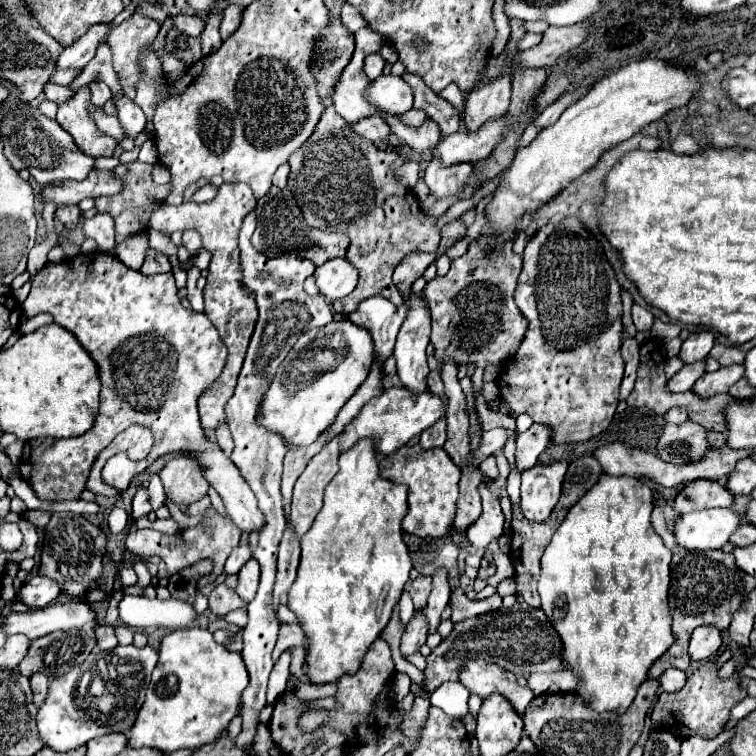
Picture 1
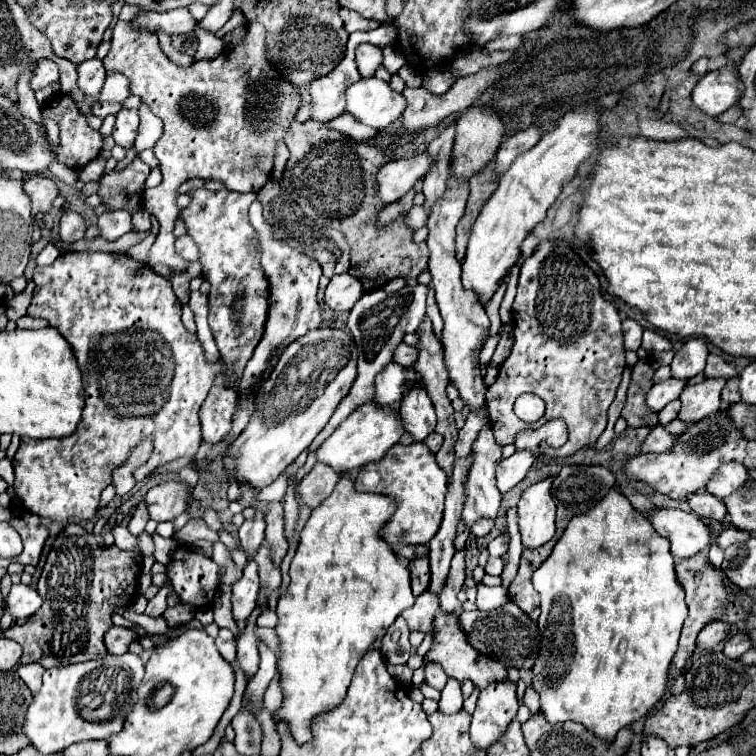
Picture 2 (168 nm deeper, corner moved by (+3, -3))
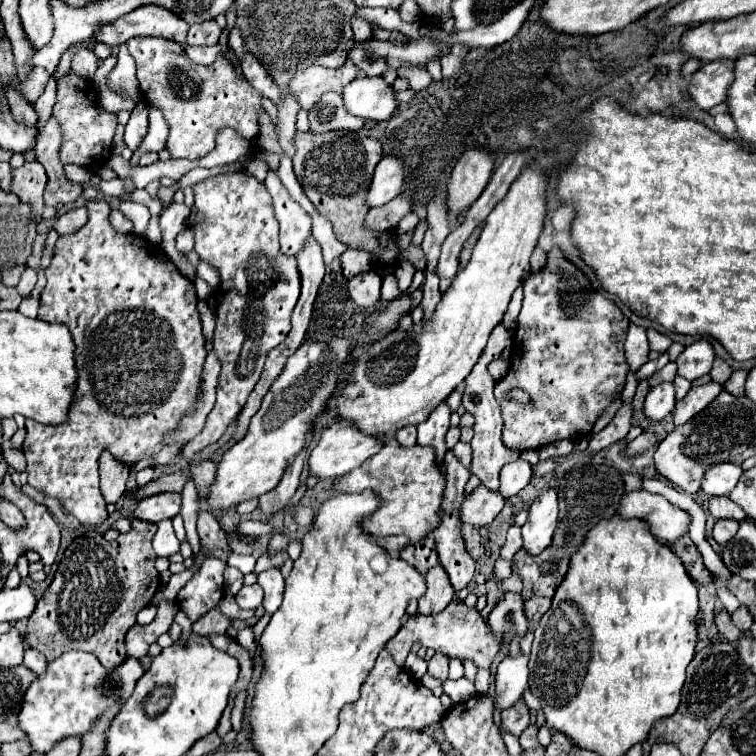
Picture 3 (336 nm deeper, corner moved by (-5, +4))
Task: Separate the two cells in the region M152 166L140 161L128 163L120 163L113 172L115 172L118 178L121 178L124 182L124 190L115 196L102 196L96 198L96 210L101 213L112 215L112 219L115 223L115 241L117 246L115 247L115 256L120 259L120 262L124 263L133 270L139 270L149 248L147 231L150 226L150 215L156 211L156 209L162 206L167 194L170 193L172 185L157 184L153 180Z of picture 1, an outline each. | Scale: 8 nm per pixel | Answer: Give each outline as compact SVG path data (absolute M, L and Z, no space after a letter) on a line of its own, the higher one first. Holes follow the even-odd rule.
M140 161L130 162L129 164L120 163L113 172L115 172L118 178L123 180L124 190L115 196L102 196L95 199L95 207L98 212L112 215L115 223L115 241L117 244L137 234L146 234L151 228L150 215L162 206L164 199L166 199L167 194L171 191L171 183L157 184L154 182L152 166Z
M145 233L137 234L117 244L115 256L120 259L120 262L124 263L124 266L133 270L139 270L150 250L148 243L148 237Z

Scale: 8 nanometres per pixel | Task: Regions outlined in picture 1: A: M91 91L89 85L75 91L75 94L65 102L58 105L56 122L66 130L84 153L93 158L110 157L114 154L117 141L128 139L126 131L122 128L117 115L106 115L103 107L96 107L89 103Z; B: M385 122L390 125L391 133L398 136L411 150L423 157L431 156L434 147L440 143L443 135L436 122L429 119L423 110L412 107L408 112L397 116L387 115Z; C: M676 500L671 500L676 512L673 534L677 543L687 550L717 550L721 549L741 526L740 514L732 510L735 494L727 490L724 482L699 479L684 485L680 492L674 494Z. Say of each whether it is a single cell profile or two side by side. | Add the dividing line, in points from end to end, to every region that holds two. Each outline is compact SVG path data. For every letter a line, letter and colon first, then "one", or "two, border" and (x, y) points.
A: two, border (89, 103), (88, 110), (95, 125), (117, 140)
B: two, border (397, 116), (404, 124), (414, 127), (421, 125), (429, 119)
C: two, border (730, 507), (704, 508), (688, 511), (676, 516)

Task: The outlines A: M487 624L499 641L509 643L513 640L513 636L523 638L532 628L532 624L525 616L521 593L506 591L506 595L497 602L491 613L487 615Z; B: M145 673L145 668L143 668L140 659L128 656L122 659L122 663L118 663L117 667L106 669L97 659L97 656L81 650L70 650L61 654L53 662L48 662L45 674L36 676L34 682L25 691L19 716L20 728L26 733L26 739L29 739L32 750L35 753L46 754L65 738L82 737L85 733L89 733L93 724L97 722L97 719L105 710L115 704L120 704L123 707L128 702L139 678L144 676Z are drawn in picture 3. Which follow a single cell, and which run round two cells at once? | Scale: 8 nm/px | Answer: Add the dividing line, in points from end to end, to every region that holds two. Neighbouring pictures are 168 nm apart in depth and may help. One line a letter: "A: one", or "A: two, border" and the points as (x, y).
A: one
B: one

